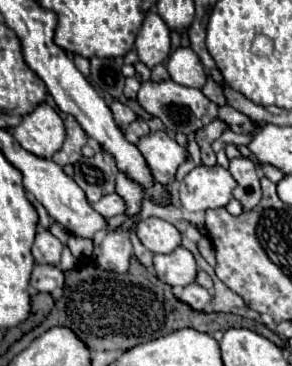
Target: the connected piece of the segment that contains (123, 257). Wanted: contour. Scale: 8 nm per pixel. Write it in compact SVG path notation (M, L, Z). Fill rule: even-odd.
M131 219L123 225L121 231L109 231L109 235L105 235L105 239L95 247L95 261L101 269L113 273L125 273L129 269L129 259L133 255L127 233L129 227Z

